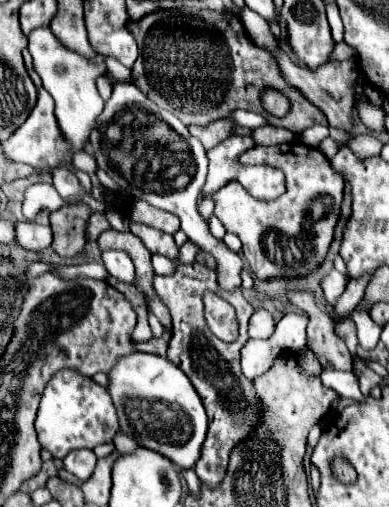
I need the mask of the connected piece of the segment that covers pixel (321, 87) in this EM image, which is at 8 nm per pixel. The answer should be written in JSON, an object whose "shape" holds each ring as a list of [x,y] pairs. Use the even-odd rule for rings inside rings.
{"shape":[[[277,50],[273,54],[279,70],[283,70],[283,80],[287,80],[291,86],[299,88],[315,106],[319,106],[327,120],[329,120],[329,126],[333,128],[341,128],[345,132],[351,132],[353,130],[353,82],[357,78],[357,66],[355,66],[355,60],[343,60],[343,62],[329,62],[325,66],[319,66],[315,72],[313,70],[303,70],[299,68],[295,62],[291,62],[291,58]]]}

